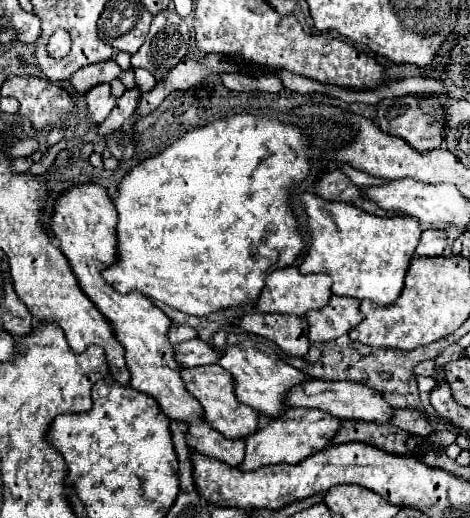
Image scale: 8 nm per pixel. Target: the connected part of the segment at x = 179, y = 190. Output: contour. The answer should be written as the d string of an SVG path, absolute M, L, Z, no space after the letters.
M236 114L234 118L224 118L210 122L204 128L196 128L192 132L186 132L180 140L170 144L164 152L140 160L118 184L118 196L114 198L114 208L118 212L118 226L116 226L116 238L118 238L118 252L116 262L108 268L104 268L102 276L104 280L116 288L120 294L128 294L132 290L138 290L150 300L160 300L180 312L192 314L192 316L208 316L220 308L238 306L244 300L256 300L260 296L260 290L264 288L266 276L274 272L276 268L284 268L294 264L296 256L300 254L304 240L300 234L300 228L294 220L292 210L288 208L288 190L292 184L302 182L308 176L308 152L304 148L304 136L298 128L292 124L282 124L268 116L250 116L250 114Z

